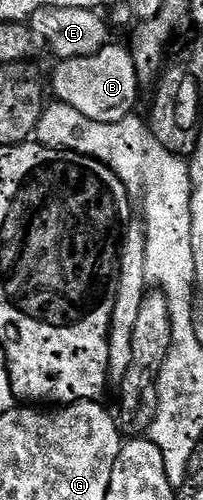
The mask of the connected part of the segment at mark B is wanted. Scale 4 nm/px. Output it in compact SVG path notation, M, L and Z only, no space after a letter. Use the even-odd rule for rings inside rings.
M108 42L89 57L75 57L62 60L57 64L51 80L51 92L60 103L71 106L83 114L83 118L91 118L91 122L107 122L114 124L123 118L134 115L137 104L137 71L133 55L124 43Z

